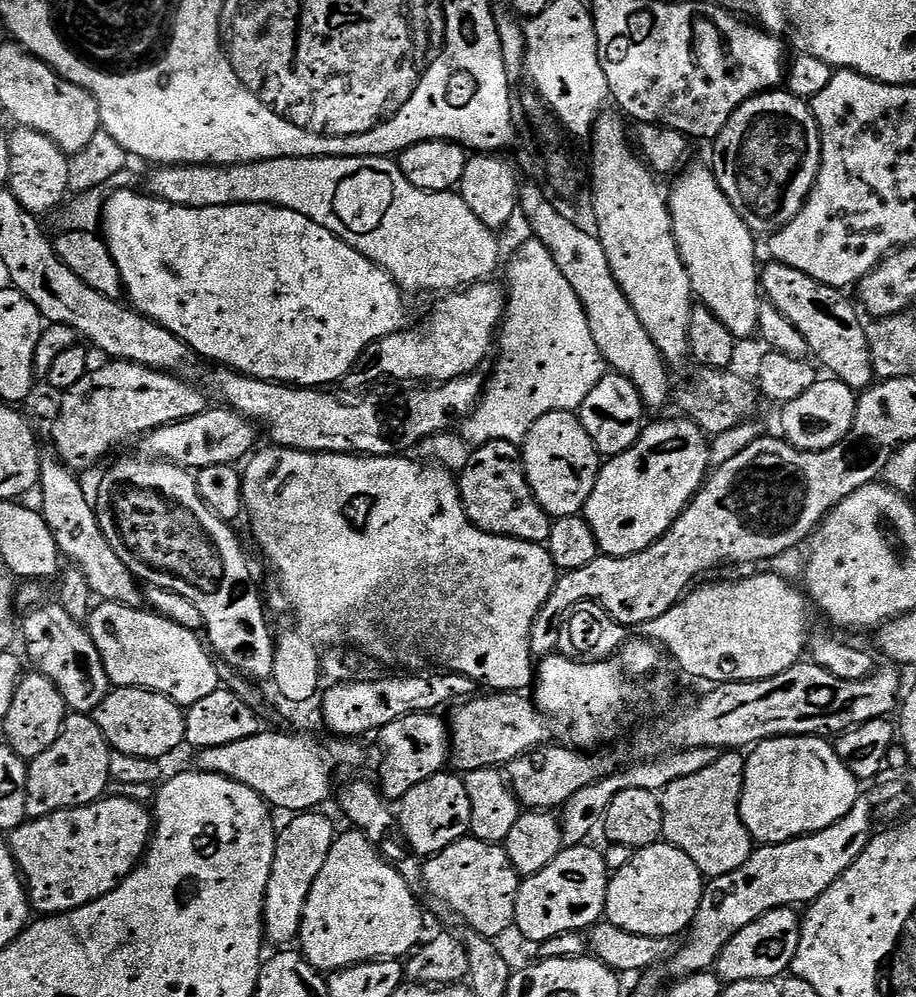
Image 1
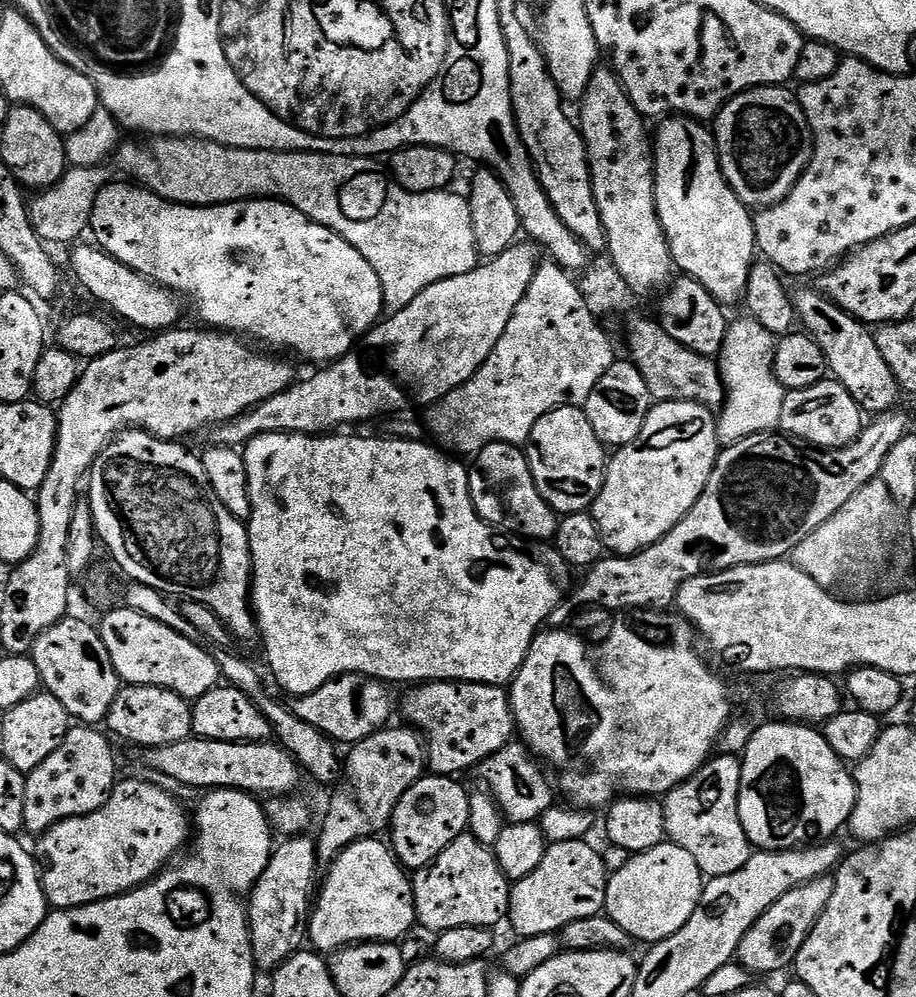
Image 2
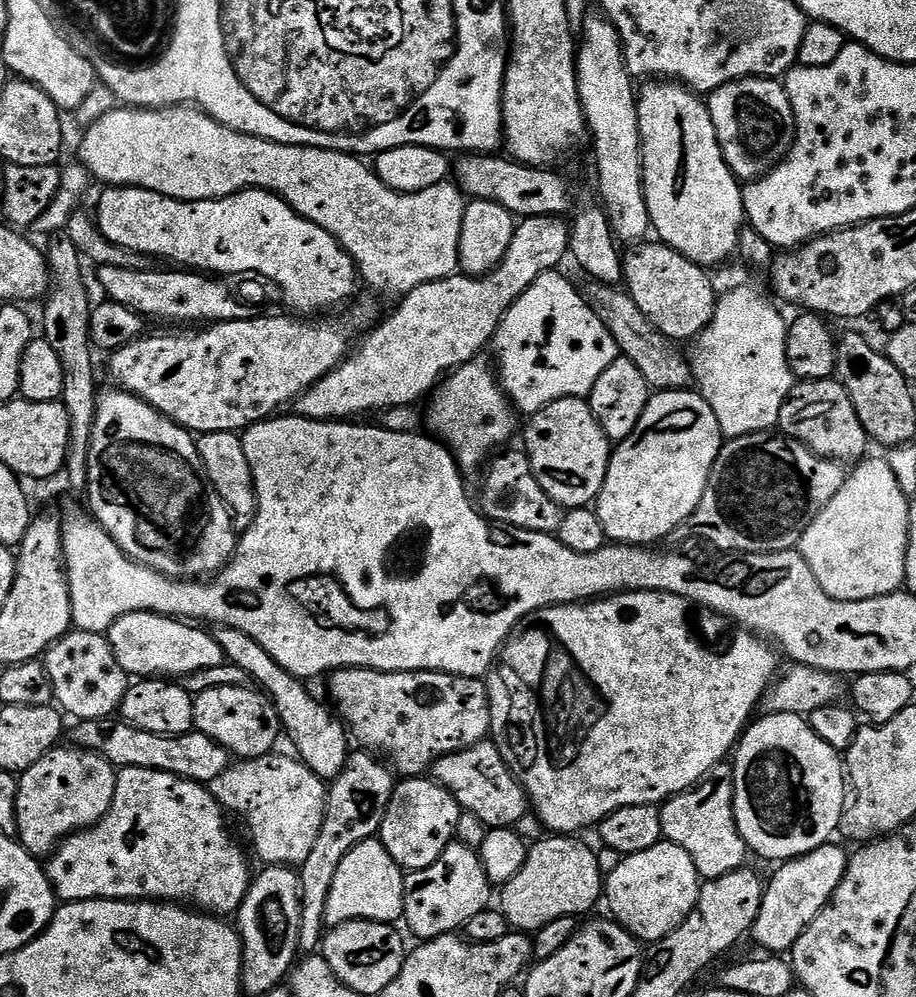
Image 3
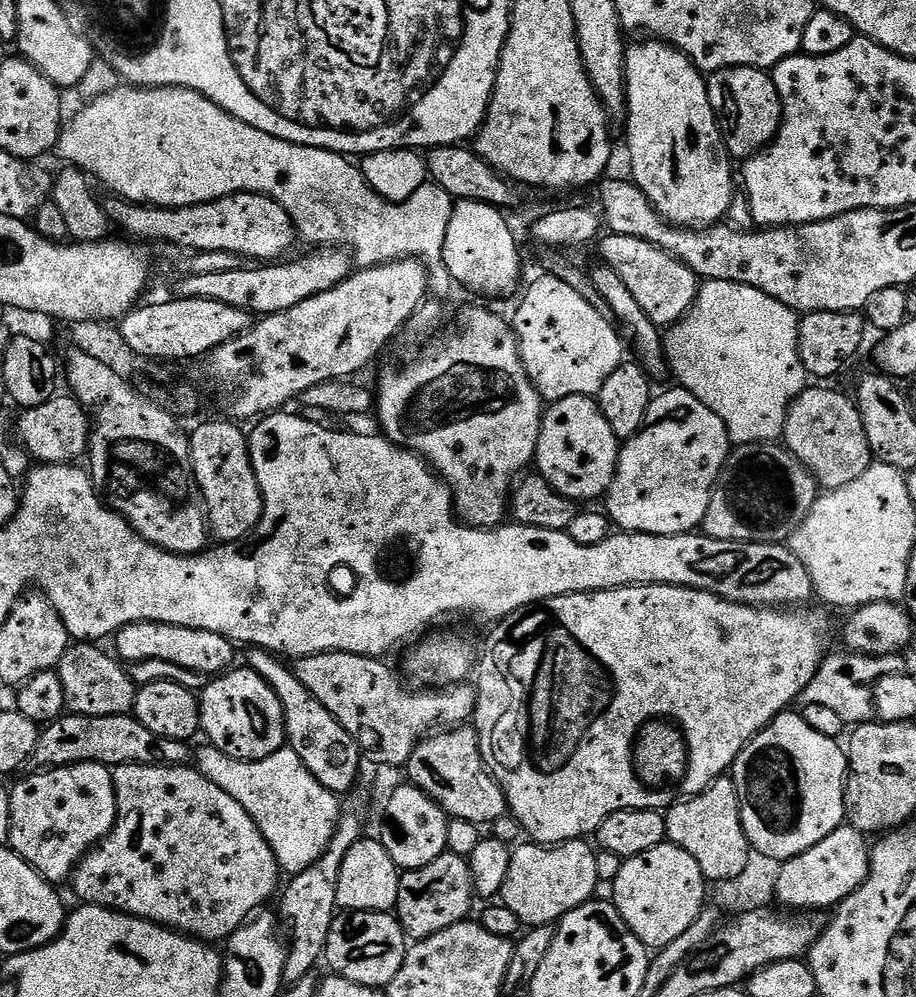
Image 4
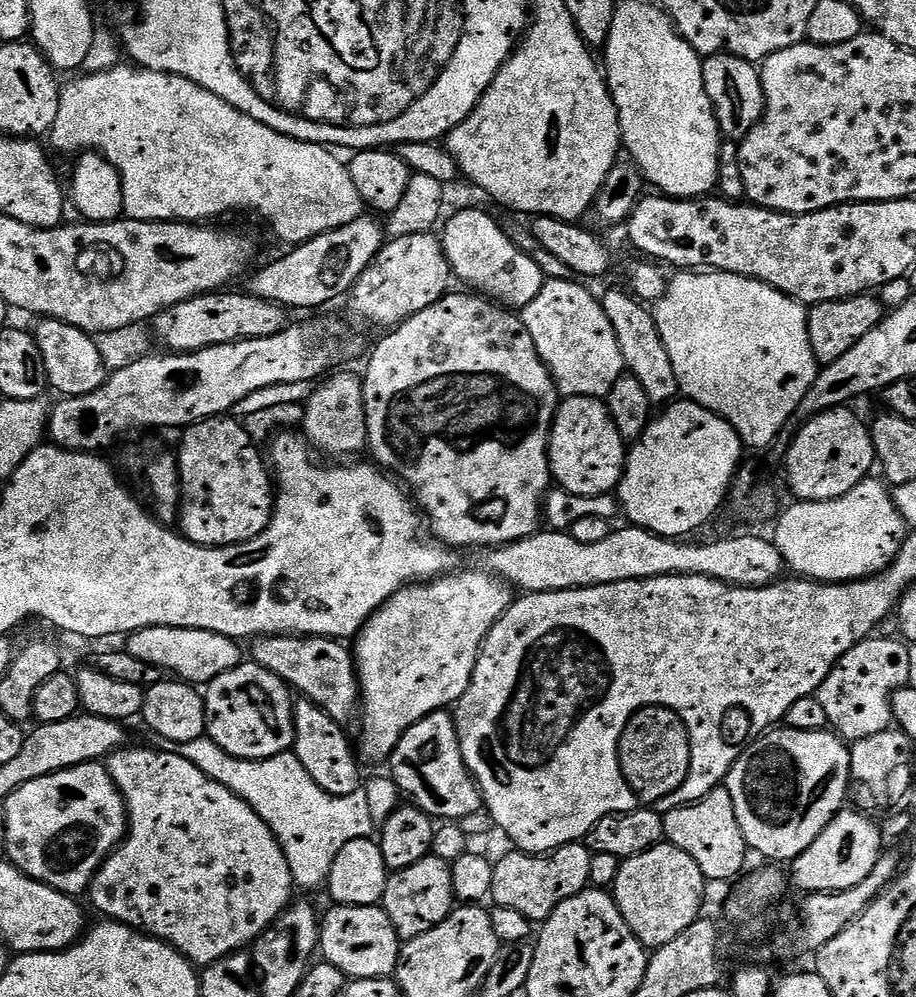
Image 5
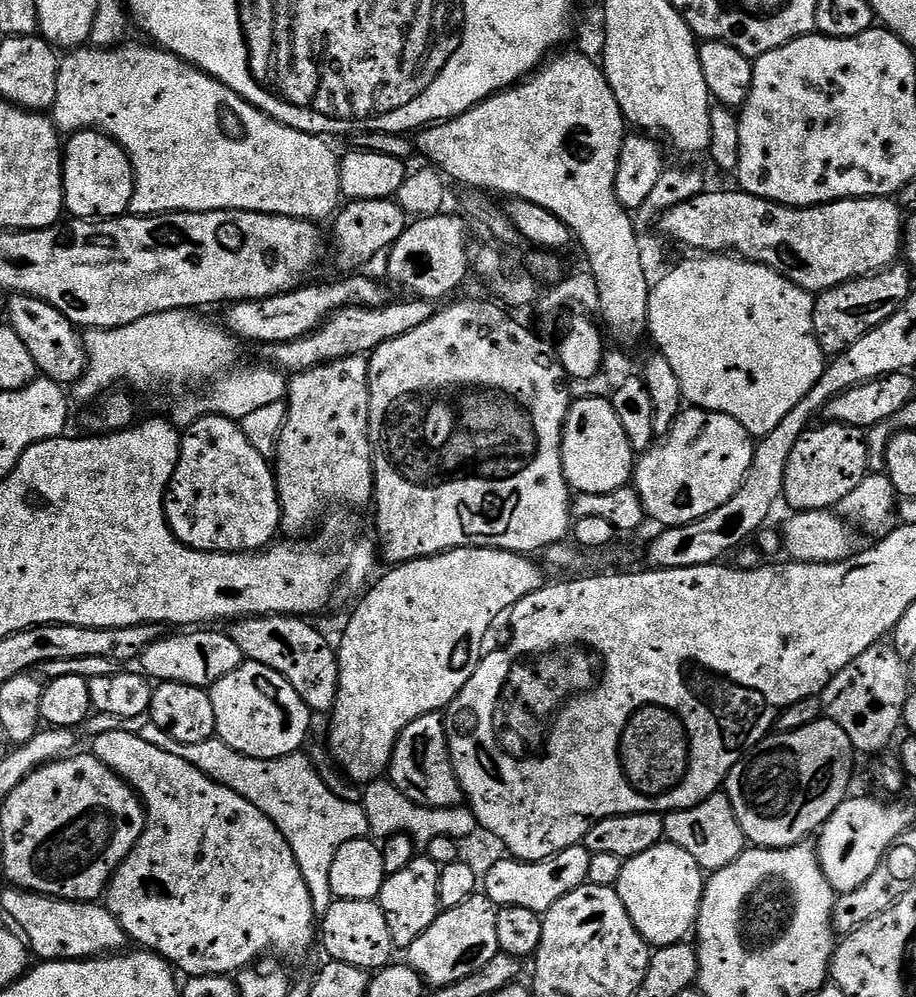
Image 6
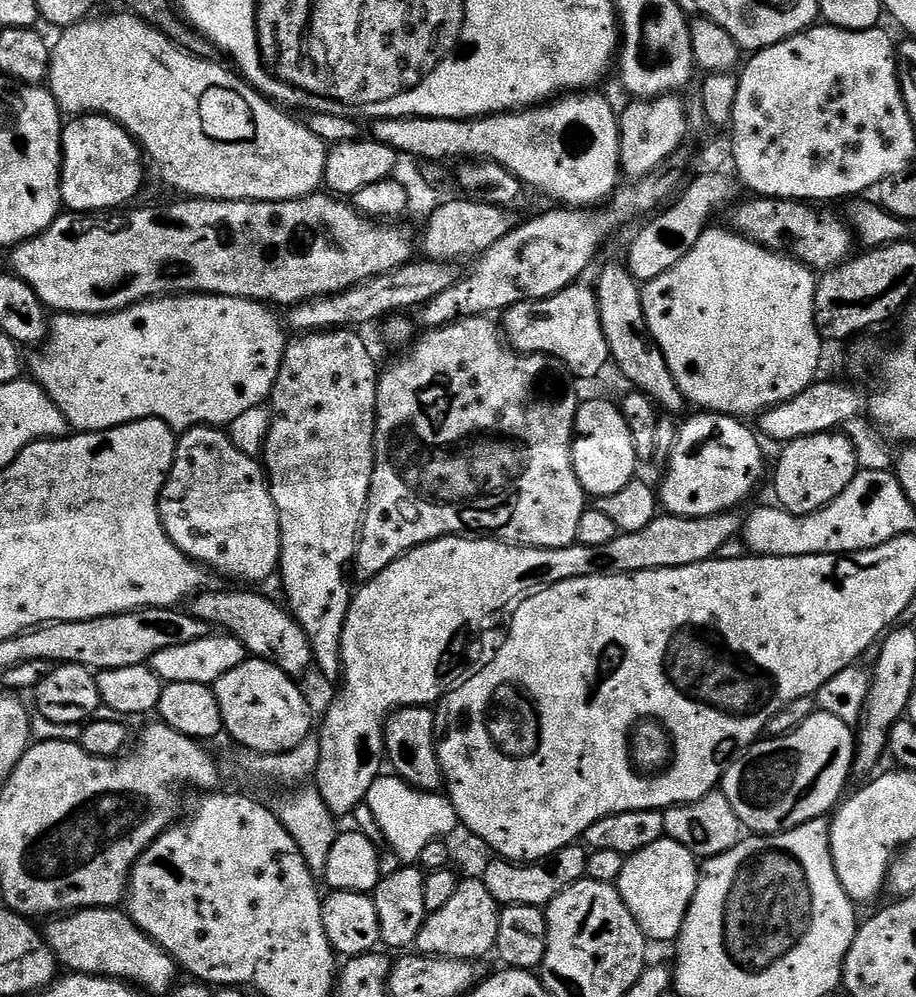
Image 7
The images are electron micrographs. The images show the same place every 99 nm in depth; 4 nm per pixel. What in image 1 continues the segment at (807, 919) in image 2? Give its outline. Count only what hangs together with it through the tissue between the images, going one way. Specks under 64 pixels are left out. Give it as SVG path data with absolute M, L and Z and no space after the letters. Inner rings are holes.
M775 908L750 922L750 926L738 930L738 934L734 934L732 941L720 951L720 958L714 965L721 981L776 980L783 977L798 954L802 920L794 913L792 908Z

